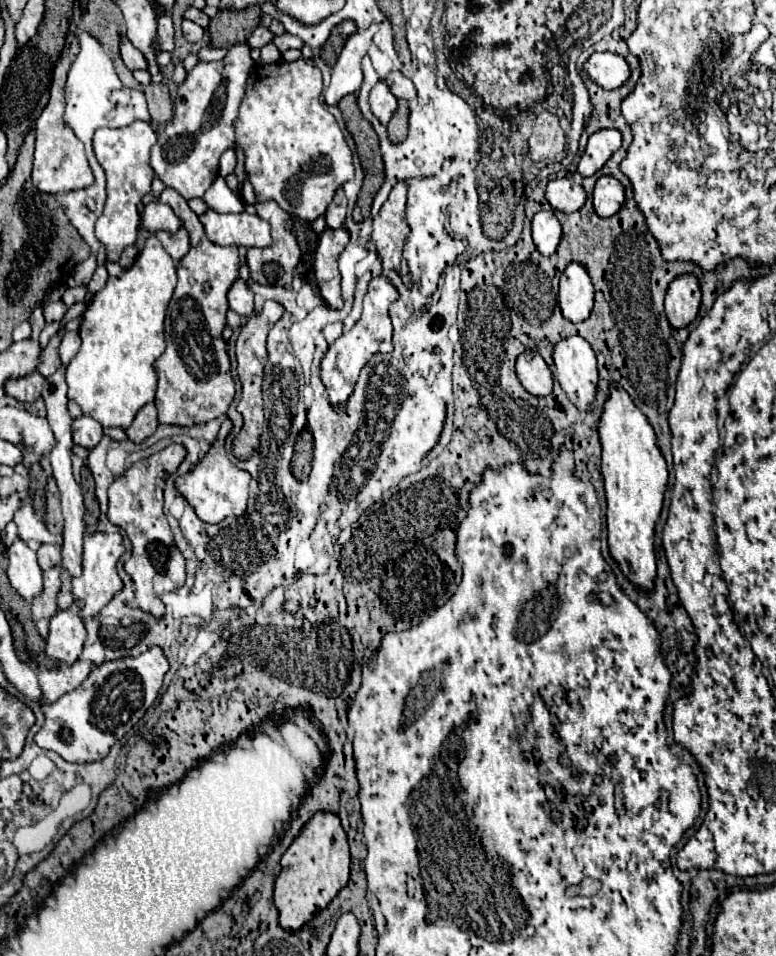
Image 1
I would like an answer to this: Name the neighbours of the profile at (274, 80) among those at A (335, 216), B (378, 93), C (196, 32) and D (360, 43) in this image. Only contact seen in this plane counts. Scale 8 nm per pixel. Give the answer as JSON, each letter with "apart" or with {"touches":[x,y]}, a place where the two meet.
{"A":{"touches":[331,199]},"B":"apart","C":"apart","D":{"touches":[322,98]}}

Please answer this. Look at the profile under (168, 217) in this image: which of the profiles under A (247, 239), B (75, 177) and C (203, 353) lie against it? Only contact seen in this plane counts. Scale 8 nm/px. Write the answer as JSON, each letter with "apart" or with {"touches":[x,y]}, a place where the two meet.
{"A":"apart","B":"apart","C":{"touches":[171,210]}}

